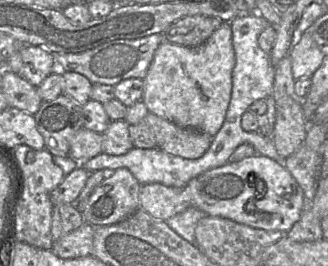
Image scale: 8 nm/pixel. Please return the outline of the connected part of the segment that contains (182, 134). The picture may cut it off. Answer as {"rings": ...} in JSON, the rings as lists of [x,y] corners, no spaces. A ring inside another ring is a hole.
{"rings":[[[155,114],[144,119],[152,128],[157,148],[185,159],[198,159],[209,149],[213,137],[197,130],[182,128]]]}

